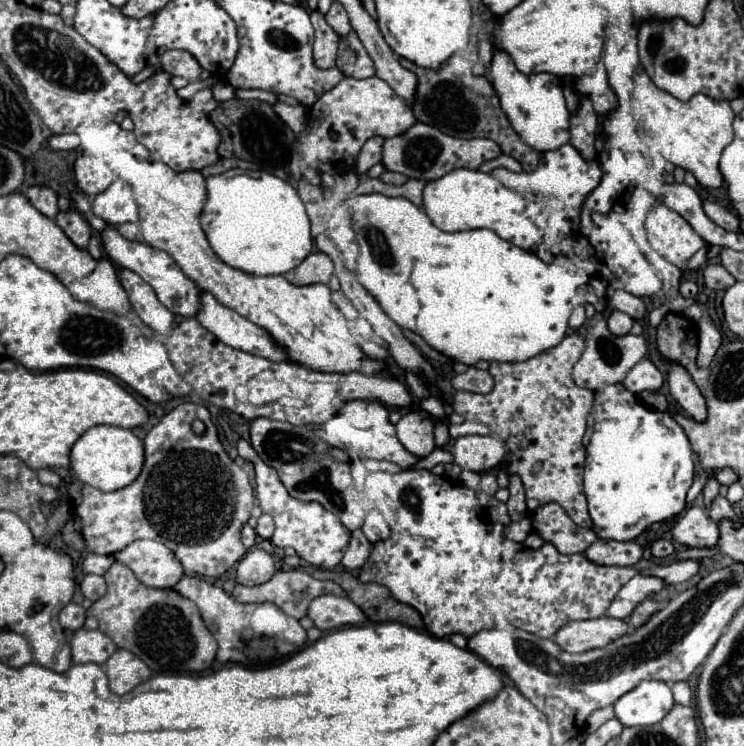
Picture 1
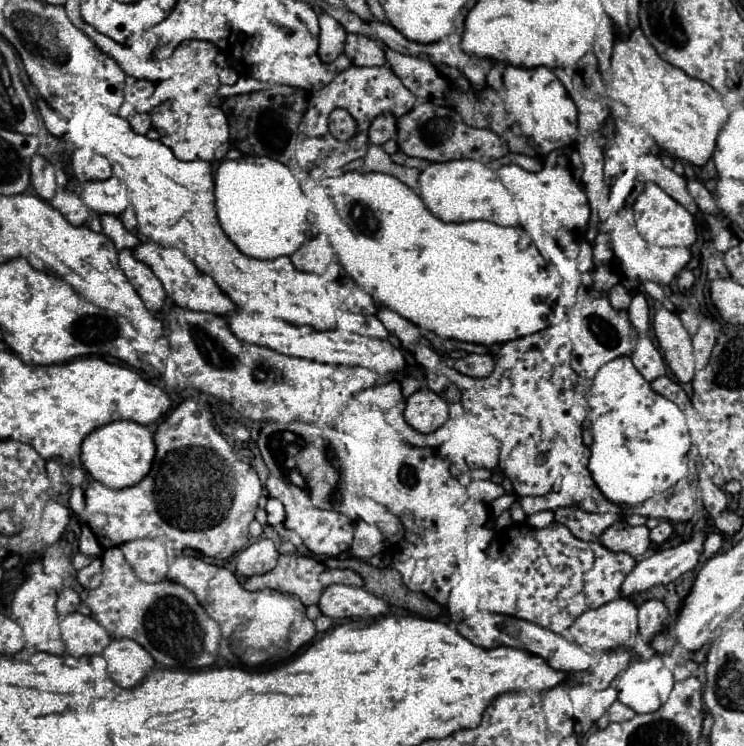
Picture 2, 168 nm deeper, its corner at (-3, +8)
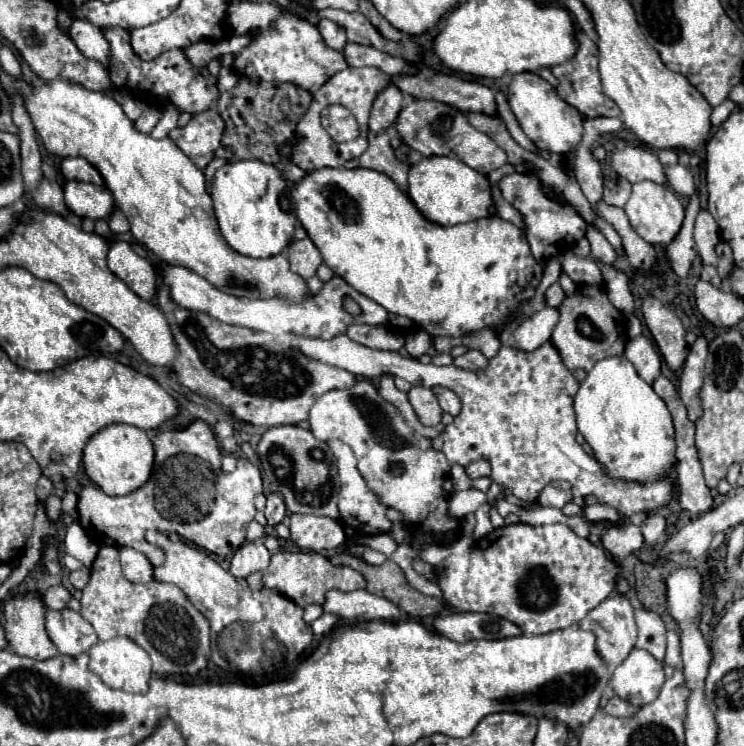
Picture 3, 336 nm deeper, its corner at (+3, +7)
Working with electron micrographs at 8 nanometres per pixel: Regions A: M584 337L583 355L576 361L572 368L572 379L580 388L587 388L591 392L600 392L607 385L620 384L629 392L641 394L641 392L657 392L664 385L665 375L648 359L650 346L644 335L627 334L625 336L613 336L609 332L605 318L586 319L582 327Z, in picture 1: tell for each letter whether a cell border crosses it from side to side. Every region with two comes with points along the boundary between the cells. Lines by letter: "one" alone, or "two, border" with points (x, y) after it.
A: two, border (646, 356), (626, 374), (622, 382)

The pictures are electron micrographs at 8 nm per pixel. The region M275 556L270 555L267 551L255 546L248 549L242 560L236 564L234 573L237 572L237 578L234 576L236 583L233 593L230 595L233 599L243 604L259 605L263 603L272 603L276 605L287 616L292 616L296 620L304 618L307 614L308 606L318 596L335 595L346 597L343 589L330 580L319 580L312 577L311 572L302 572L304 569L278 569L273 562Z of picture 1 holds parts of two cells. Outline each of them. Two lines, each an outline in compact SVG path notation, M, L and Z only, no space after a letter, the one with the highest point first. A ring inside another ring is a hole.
M257 546L248 549L242 560L235 566L234 573L237 572L237 578L234 576L235 583L242 586L257 586L271 580L278 570L273 559L275 556Z
M278 569L275 575L271 577L264 584L258 584L257 586L242 586L236 583L235 588L233 588L233 593L230 595L233 599L243 604L254 604L259 605L263 603L272 603L276 605L282 612L287 614L287 616L292 616L296 620L304 618L307 614L308 606L318 596L323 595L335 595L346 597L343 589L330 580L319 580L312 577L311 572L302 572L304 569Z

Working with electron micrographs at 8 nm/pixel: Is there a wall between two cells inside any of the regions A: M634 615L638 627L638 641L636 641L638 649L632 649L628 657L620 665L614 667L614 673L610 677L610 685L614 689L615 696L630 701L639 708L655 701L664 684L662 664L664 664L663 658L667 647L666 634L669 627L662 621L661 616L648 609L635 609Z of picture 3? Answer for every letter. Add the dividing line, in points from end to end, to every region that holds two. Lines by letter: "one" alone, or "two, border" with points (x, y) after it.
A: two, border (638, 649), (647, 650), (662, 662)

